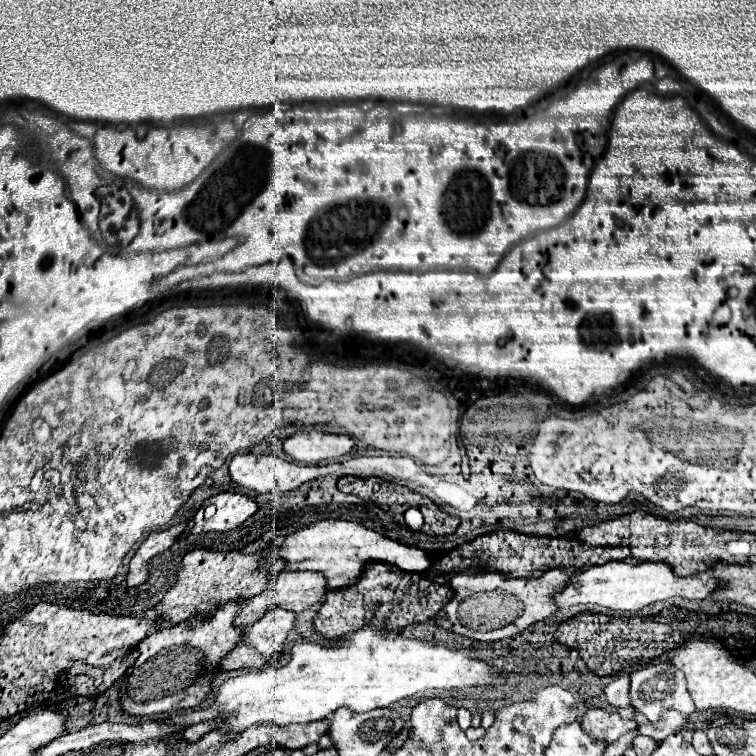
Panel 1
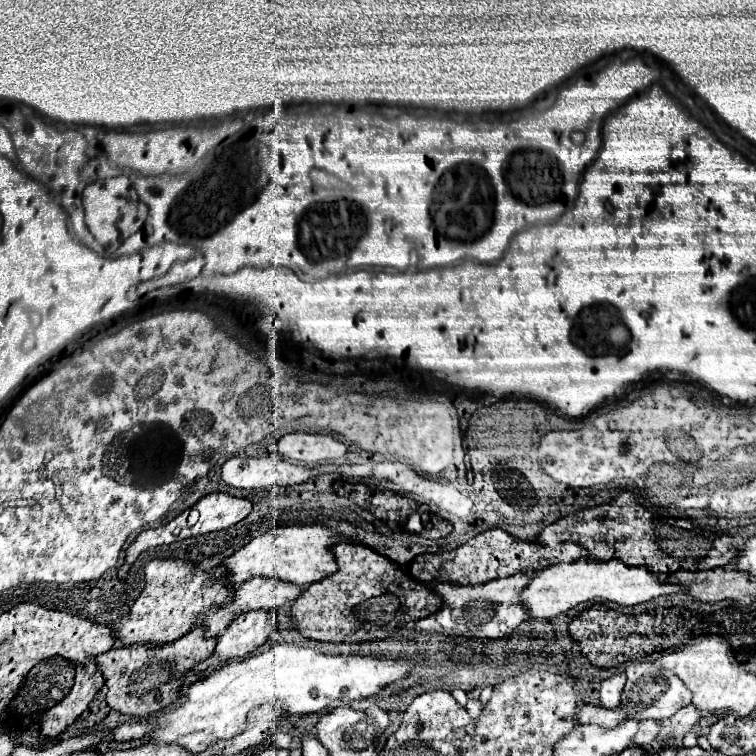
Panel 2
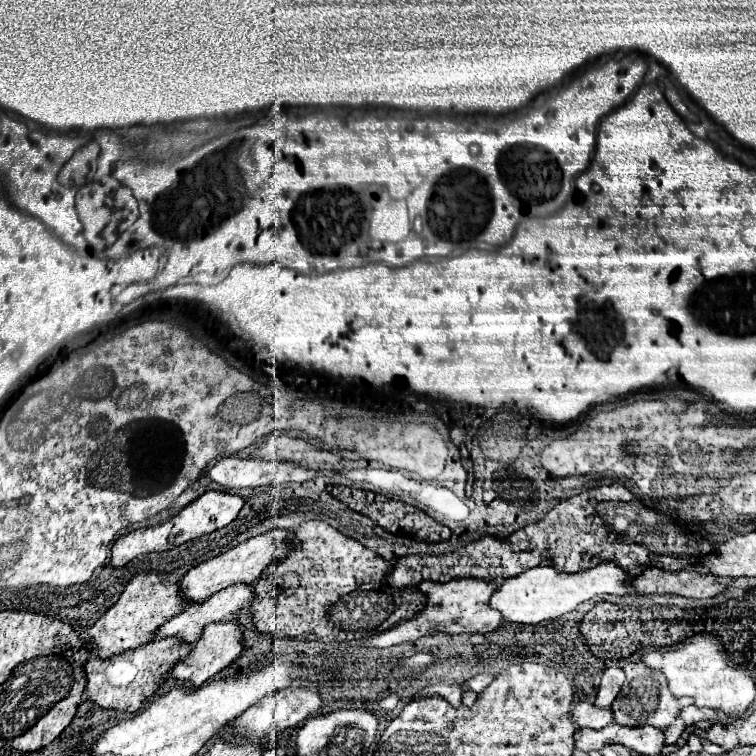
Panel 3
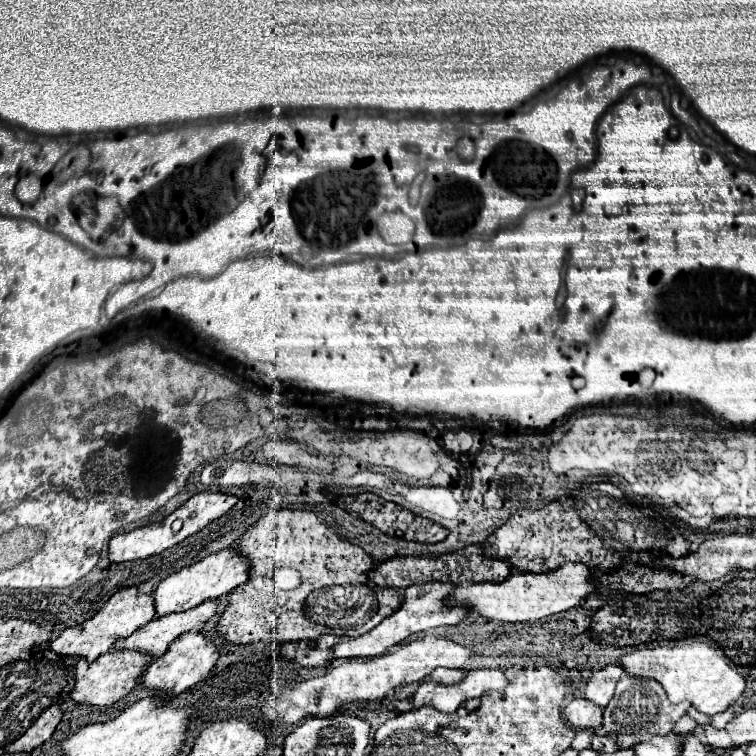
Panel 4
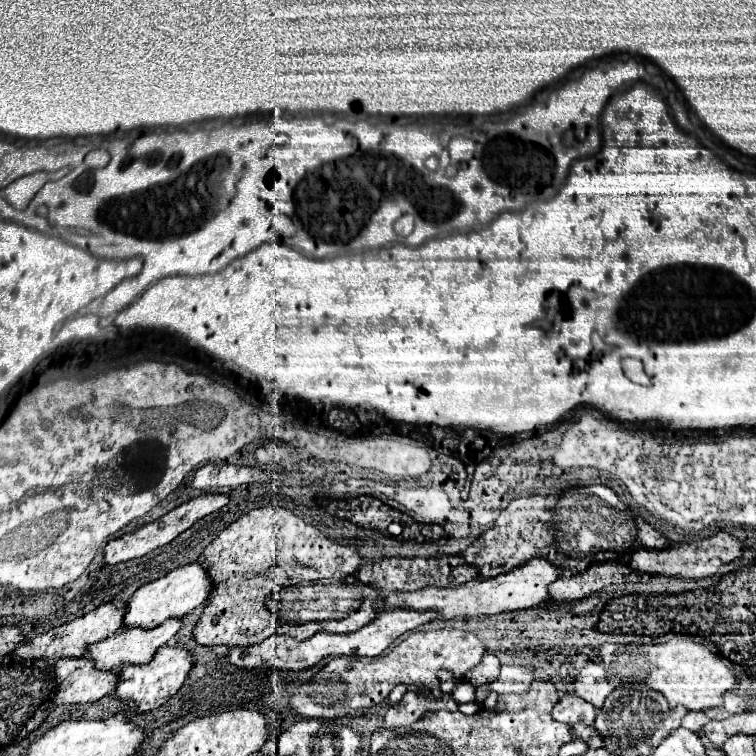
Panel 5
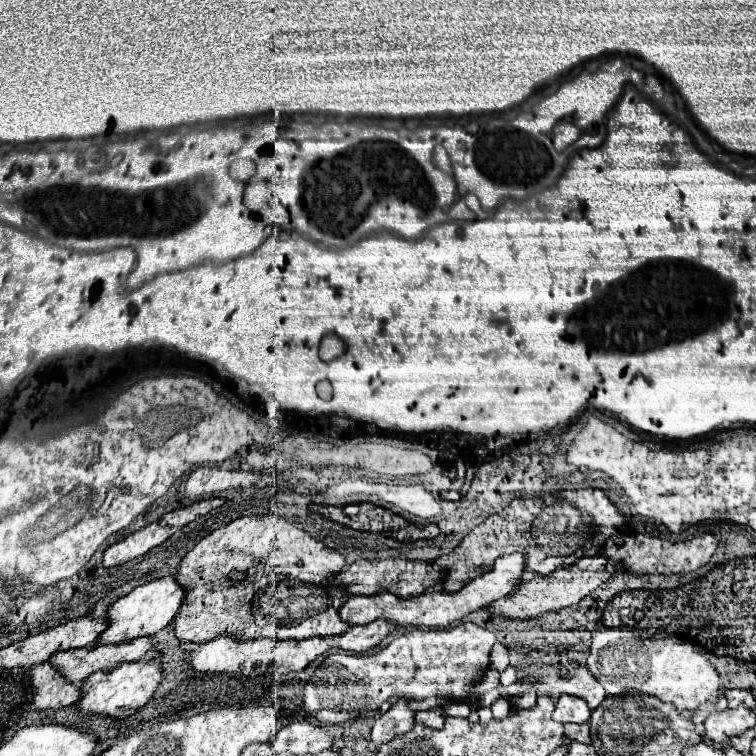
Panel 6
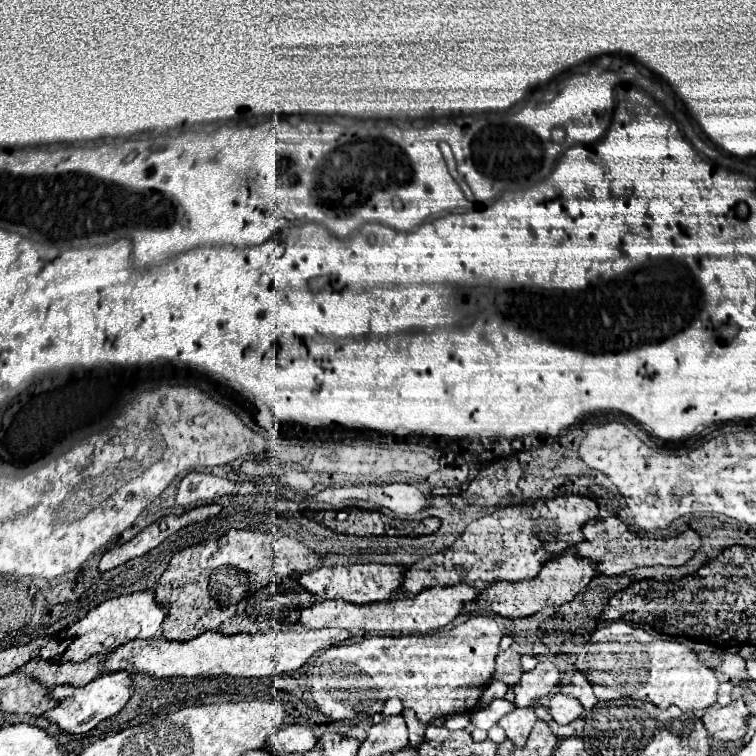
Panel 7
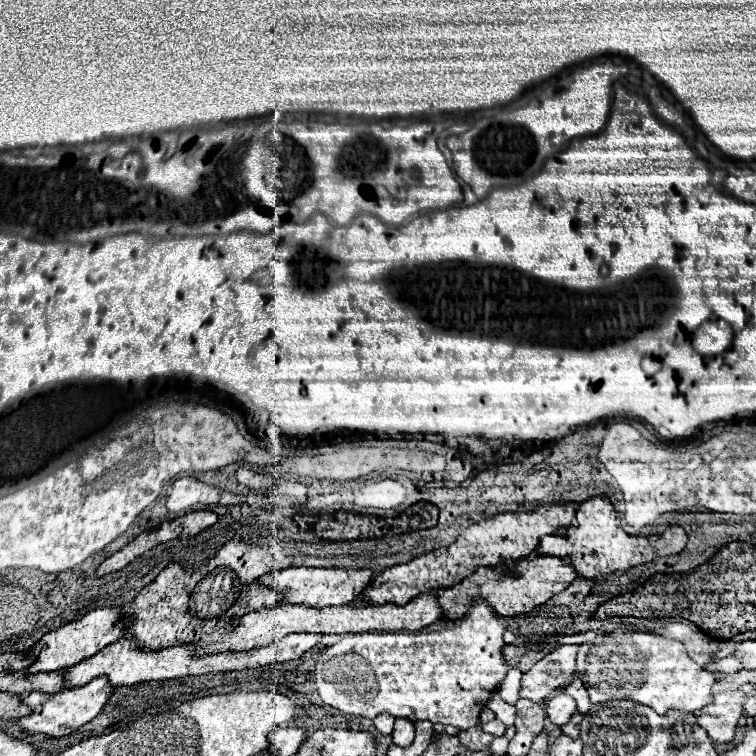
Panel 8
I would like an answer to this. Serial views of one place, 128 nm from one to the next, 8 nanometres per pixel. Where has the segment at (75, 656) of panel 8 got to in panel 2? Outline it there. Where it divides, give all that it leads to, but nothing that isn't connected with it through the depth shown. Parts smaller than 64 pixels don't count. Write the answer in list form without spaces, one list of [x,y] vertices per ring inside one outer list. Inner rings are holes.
[[[280,526],[274,528],[254,540],[250,540],[246,546],[236,550],[232,556],[220,562],[220,566],[228,572],[226,574],[226,584],[242,584],[244,580],[264,576],[264,578],[280,578],[284,582],[292,582],[298,586],[308,586],[316,580],[322,580],[324,574],[336,572],[336,562],[334,556],[330,554],[330,546],[336,544],[338,540],[344,540],[340,534],[320,526]]]

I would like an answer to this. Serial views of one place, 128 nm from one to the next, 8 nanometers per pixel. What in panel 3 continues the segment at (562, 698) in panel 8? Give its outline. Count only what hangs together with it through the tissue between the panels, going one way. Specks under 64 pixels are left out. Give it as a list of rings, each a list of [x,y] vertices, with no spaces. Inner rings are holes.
[[[578,702],[572,712],[572,720],[576,726],[586,726],[600,730],[612,722],[612,710],[610,708],[598,708],[590,702]]]

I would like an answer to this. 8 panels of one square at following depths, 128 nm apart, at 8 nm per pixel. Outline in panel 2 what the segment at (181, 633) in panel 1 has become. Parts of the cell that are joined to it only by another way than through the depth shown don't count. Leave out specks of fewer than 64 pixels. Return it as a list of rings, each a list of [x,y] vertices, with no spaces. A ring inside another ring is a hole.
[[[194,628],[176,642],[164,646],[122,646],[112,648],[96,658],[96,666],[104,676],[106,704],[120,714],[144,716],[162,710],[176,700],[180,688],[184,686],[184,674],[192,670],[192,664],[208,658],[214,648],[214,638],[206,640],[202,628]]]

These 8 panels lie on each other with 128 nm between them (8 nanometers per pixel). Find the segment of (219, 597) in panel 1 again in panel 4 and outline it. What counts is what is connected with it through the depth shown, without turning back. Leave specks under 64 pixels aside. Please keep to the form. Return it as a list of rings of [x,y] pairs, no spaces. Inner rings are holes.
[[[122,588],[90,620],[86,620],[84,624],[76,624],[72,628],[66,628],[58,638],[50,640],[48,648],[56,654],[62,654],[62,656],[80,656],[80,658],[86,658],[88,662],[92,662],[92,660],[96,660],[96,656],[110,652],[116,638],[130,636],[136,628],[144,626],[152,618],[154,618],[152,594],[138,596],[136,588]]]

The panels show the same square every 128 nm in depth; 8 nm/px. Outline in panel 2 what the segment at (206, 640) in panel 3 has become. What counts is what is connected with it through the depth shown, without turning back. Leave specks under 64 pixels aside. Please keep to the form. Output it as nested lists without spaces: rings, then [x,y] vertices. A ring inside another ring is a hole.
[[[252,610],[236,616],[224,634],[216,636],[216,648],[210,658],[198,662],[192,670],[204,672],[216,668],[234,658],[246,658],[252,654],[272,632],[274,632],[272,614],[266,610]]]

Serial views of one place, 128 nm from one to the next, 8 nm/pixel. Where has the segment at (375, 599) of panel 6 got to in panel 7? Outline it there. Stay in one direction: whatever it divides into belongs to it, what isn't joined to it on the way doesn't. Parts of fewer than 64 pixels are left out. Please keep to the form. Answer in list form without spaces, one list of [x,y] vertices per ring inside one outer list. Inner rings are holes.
[[[468,584],[456,586],[434,586],[422,590],[414,598],[396,598],[384,602],[370,602],[370,604],[348,604],[346,600],[324,600],[312,606],[300,608],[300,620],[292,630],[300,628],[344,628],[354,634],[358,632],[434,632],[450,624],[462,610],[464,602],[470,602],[478,596],[478,590]]]

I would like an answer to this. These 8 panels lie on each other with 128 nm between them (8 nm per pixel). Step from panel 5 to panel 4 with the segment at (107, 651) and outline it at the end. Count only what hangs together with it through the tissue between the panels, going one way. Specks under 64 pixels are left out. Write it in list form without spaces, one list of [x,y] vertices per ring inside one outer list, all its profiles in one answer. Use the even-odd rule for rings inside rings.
[[[204,602],[192,610],[168,614],[162,618],[154,618],[146,626],[138,628],[128,638],[118,638],[114,642],[114,650],[136,650],[146,656],[158,658],[168,650],[168,644],[176,640],[180,634],[200,628],[208,618],[216,614],[216,602]]]

